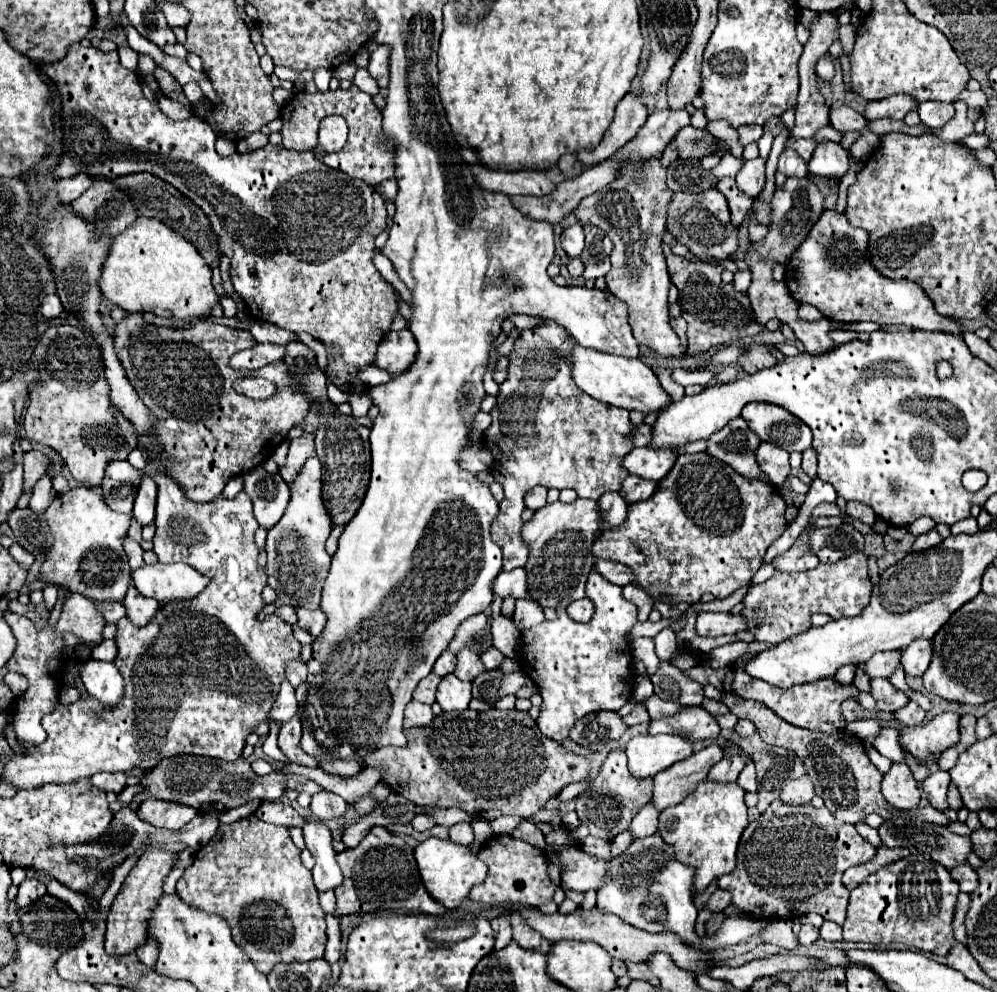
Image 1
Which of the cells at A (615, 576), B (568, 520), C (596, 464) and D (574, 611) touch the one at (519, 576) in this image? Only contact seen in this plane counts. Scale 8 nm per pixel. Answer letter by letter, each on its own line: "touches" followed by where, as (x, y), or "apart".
A: apart
B: touches (527, 581)
C: touches (512, 569)
D: apart

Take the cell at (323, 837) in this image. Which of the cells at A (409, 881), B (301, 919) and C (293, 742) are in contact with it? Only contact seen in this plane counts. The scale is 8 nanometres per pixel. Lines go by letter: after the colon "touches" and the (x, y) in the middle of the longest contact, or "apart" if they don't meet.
A: touches (340, 870)
B: touches (313, 882)
C: apart

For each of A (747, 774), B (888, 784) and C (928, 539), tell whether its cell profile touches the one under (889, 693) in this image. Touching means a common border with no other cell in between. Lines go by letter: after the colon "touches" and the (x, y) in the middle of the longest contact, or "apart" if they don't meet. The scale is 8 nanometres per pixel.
A: apart
B: apart
C: apart

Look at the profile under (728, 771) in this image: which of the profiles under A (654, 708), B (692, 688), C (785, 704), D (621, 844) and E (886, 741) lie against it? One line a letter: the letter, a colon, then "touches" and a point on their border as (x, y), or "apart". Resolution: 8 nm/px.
A: apart
B: apart
C: apart
D: apart
E: apart

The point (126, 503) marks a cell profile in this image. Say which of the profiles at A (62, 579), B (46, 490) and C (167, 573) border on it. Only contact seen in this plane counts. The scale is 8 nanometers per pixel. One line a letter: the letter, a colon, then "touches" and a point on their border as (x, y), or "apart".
A: touches (111, 508)
B: apart
C: apart

